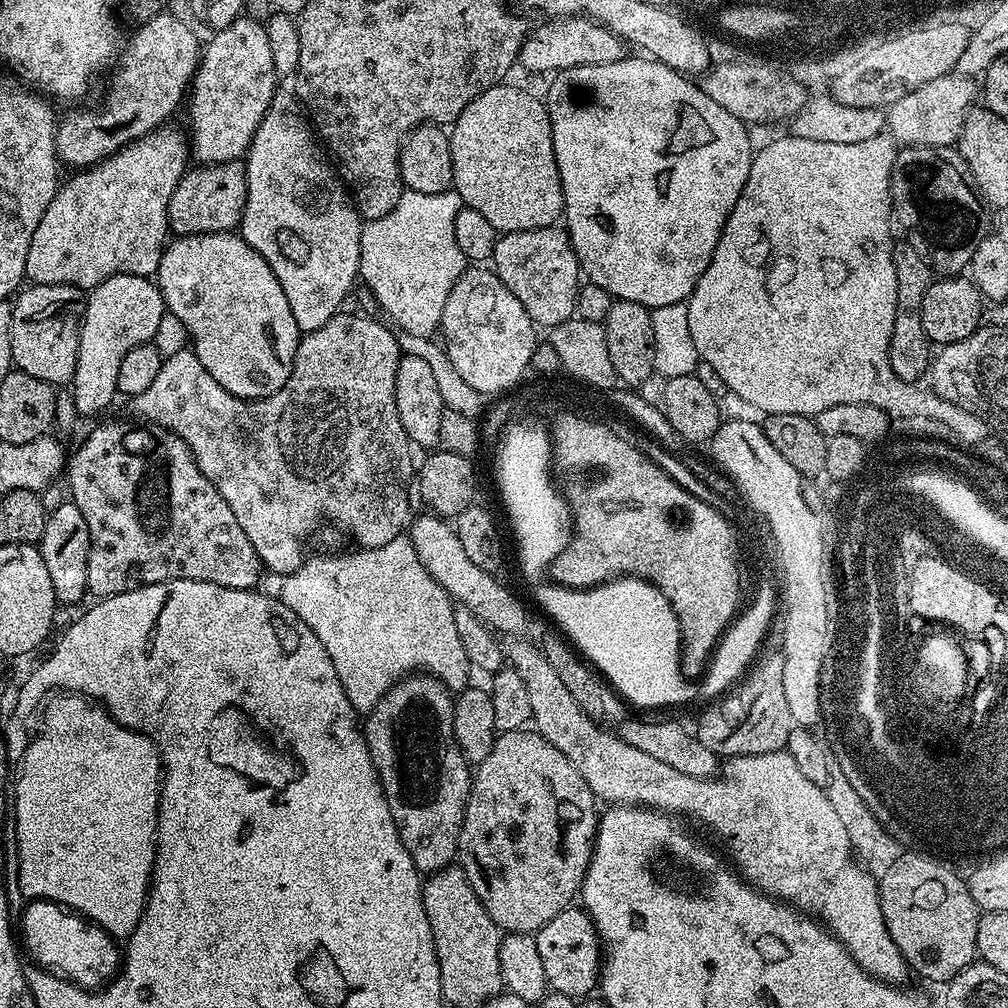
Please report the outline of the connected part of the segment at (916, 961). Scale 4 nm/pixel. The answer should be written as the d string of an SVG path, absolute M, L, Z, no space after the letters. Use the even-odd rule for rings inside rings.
M905 851L884 874L878 877L878 887L886 930L890 930L890 938L894 946L898 946L909 969L915 975L917 972L924 980L933 980L934 983L944 986L965 966L977 959L978 922L982 913L970 894L965 877L959 876L954 869L947 868L944 865L946 863L939 859L933 859L919 856L916 852Z

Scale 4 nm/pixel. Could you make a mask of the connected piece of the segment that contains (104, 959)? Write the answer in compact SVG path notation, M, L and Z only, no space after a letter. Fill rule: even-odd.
M31 901L28 915L21 920L23 945L32 947L37 959L49 971L54 971L82 988L94 990L103 987L117 973L116 954L119 947L105 929L98 927L83 915L74 913L52 901Z

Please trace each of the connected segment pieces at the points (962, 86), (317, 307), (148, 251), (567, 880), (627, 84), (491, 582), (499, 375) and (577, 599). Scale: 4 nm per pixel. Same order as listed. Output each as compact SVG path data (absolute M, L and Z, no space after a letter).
M949 74L942 78L934 78L934 82L926 82L926 86L918 86L906 98L898 98L898 102L890 105L886 112L886 128L892 137L904 146L915 146L917 148L947 148L955 145L960 139L960 131L966 122L969 112L974 107L974 101L977 99L978 88L976 88L971 79L959 74Z
M280 90L273 96L272 105L268 107L268 113L262 118L262 122L252 139L252 144L248 147L244 169L246 170L248 189L246 190L246 206L240 219L238 235L251 248L258 250L258 254L262 254L262 258L266 258L270 270L274 270L274 278L278 278L278 282L282 282L282 290L286 294L286 302L290 302L290 311L294 314L294 322L298 322L301 333L307 334L318 330L322 326L326 326L326 322L330 322L330 318L334 318L343 309L340 307L343 306L344 299L347 298L348 291L352 288L352 283L357 283L360 275L360 229L362 227L362 217L357 212L356 205L352 203L352 197L348 189L345 188L344 181L340 179L337 169L330 163L329 157L326 155L309 117L302 111L302 105L295 95L289 94L287 96L284 90Z
M168 127L154 129L91 168L77 171L73 180L57 187L46 214L42 214L42 222L38 222L38 230L34 230L34 238L30 238L30 250L26 250L24 274L32 284L73 284L81 290L91 290L118 274L151 277L156 273L170 240L170 198L190 168L189 137Z
M535 730L499 733L490 754L486 754L486 758L481 764L475 765L472 788L468 792L468 805L460 827L458 866L466 874L474 894L478 894L486 914L490 914L490 918L505 933L534 934L539 928L546 926L546 922L550 922L550 918L554 918L554 914L569 907L577 899L584 881L584 871L588 868L588 860L592 856L592 846L596 842L598 823L596 807L598 807L596 795L590 790L590 786L586 786L586 778L582 778L582 774L578 774L578 770L574 770L574 762L570 762L570 758L566 758L566 754L562 754L562 750L558 750L545 736Z
M640 54L635 55L629 55L618 62L606 62L598 66L583 64L577 68L567 68L555 73L551 77L552 85L548 88L546 103L548 117L552 123L558 174L562 178L564 195L562 224L574 246L574 254L580 263L581 273L586 277L587 283L597 284L608 291L613 298L638 302L651 310L658 306L685 303L692 295L698 278L702 278L706 266L710 266L710 258L718 246L718 238L726 226L730 210L734 210L746 186L746 178L750 178L754 153L750 148L746 125L738 118L734 118L734 114L722 110L722 106L718 106L714 98L710 98L701 90L699 83L693 82L689 77L676 72L662 62L645 58Z
M435 514L423 515L411 521L410 535L422 566L426 566L434 582L438 582L457 605L470 609L483 624L497 633L522 631L528 624L523 602L506 585L499 584L493 573L482 570L467 556L462 542L458 542L455 527L447 519Z
M488 266L465 267L450 290L450 298L446 298L439 331L442 336L444 332L442 344L459 377L485 398L510 391L523 378L538 343L538 328L530 314Z
M617 578L609 580L607 584L583 590L544 582L535 592L537 602L564 627L563 635L629 705L632 703L640 708L660 708L663 704L681 703L682 681L685 677L680 669L680 623L670 602L656 587L646 580Z

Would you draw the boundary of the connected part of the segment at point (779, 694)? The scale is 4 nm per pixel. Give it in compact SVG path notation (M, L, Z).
M761 651L746 675L729 691L713 699L694 727L694 735L717 757L753 756L770 754L787 749L788 739L794 727L782 674L786 667L783 651Z

